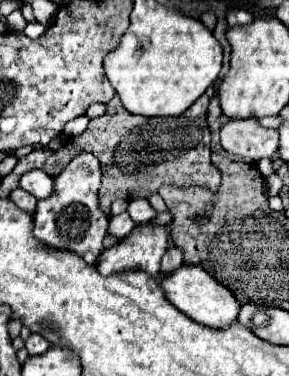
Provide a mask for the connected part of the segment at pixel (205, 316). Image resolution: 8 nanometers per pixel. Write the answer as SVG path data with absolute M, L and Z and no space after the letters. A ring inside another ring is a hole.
M182 265L182 269L178 269L178 273L174 273L174 277L162 277L160 283L166 291L168 301L200 325L206 325L212 329L226 329L238 321L240 303L236 301L234 293L230 293L230 289L226 289L218 281L214 281L198 265Z

